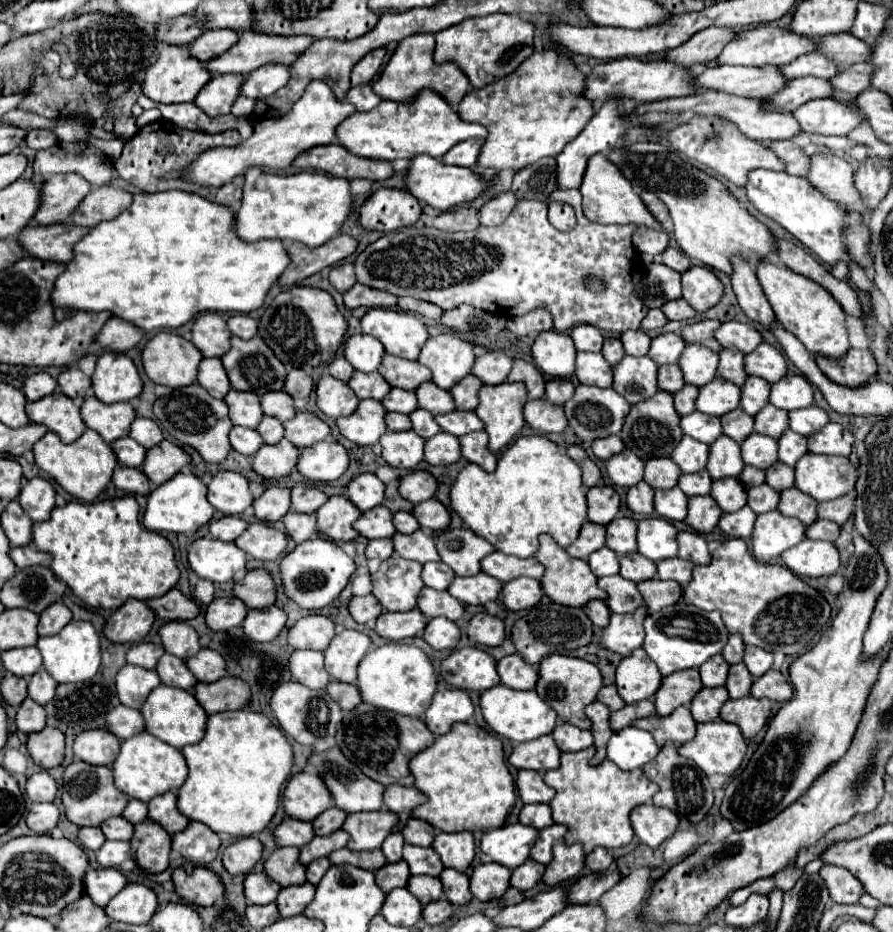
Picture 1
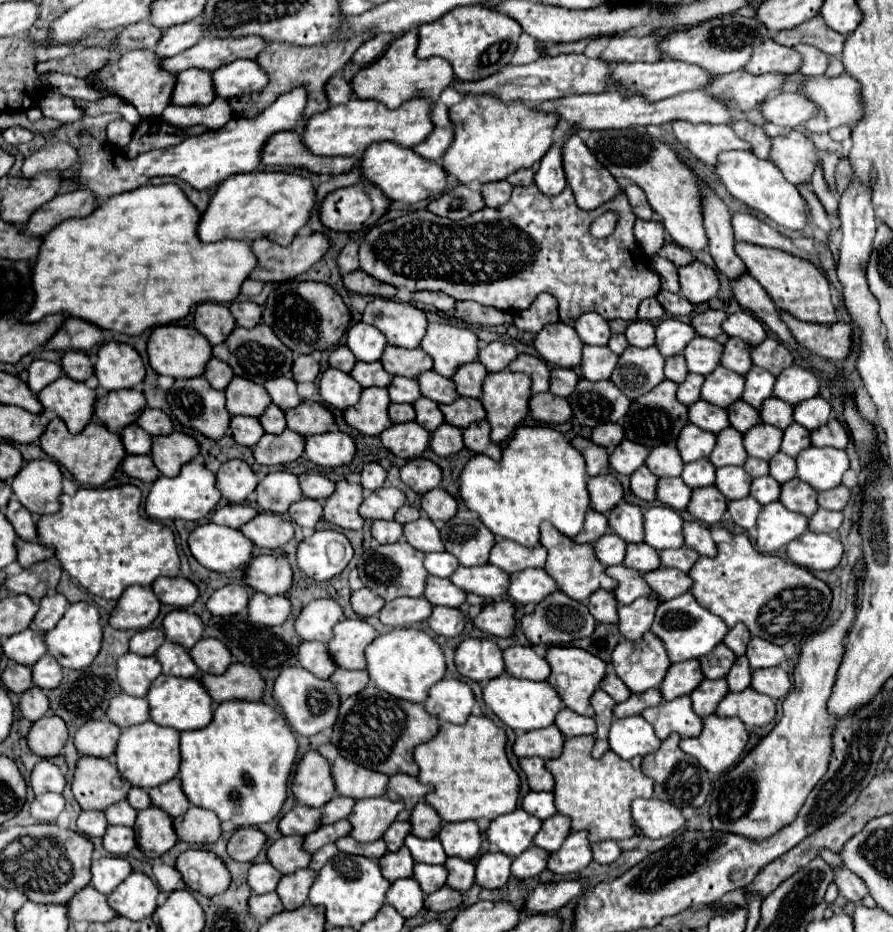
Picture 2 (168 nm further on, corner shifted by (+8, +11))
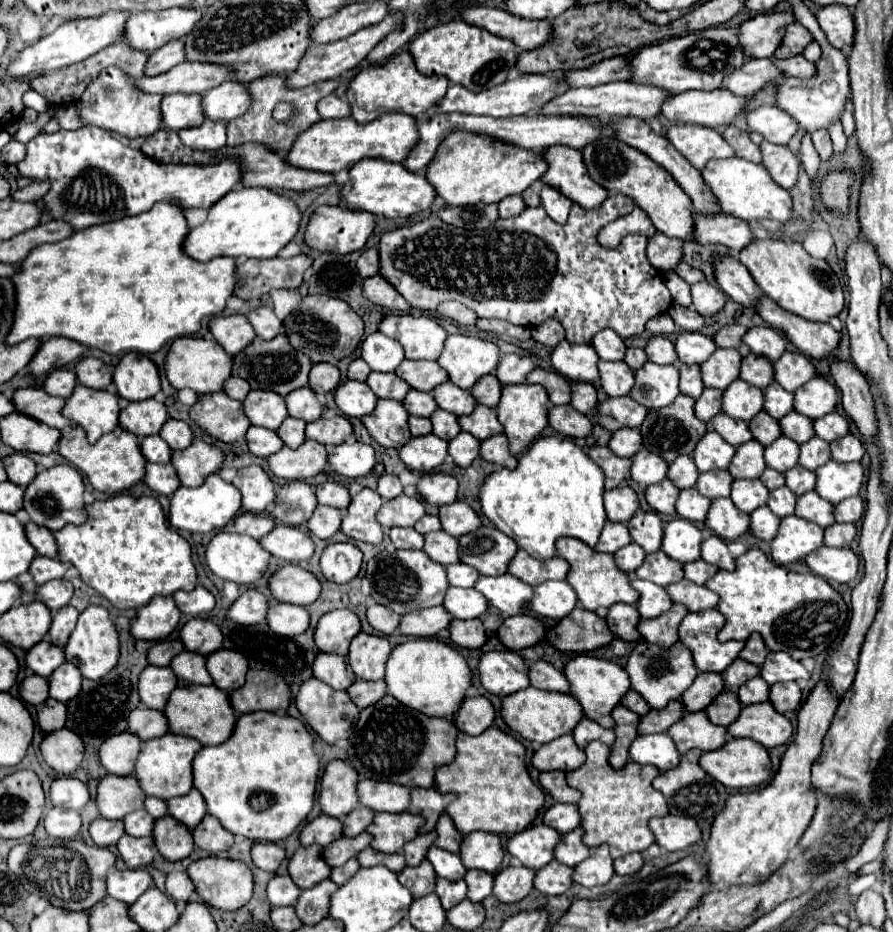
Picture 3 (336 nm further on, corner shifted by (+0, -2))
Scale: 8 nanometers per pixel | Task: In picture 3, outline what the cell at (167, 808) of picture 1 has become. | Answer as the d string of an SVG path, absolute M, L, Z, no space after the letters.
M192 789L186 795L168 799L166 805L168 805L168 815L172 815L180 823L188 825L188 829L194 829L206 815L206 805L204 805L204 799L198 793L198 789Z

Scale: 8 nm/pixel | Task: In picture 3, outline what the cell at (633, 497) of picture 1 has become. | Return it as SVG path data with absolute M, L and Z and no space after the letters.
M664 479L660 483L646 487L646 501L656 513L672 515L678 493L680 493L680 489L670 479Z

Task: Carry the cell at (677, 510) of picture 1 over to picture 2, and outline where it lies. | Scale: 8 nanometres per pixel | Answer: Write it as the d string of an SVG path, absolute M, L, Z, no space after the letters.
M660 478L658 502L666 504L674 510L686 510L690 496L692 496L692 488L688 488L682 478Z

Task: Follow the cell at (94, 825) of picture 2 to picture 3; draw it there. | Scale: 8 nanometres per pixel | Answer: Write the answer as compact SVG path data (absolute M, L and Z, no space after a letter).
M98 817L90 825L90 837L98 847L110 847L116 845L116 841L124 835L124 823L122 821L110 821Z

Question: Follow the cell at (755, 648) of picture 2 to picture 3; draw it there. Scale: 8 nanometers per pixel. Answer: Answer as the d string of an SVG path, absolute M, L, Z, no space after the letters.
M786 651L770 653L760 667L760 677L768 683L780 683L780 681L798 681L798 679L810 679L810 673L804 669L804 665L796 659L792 659Z

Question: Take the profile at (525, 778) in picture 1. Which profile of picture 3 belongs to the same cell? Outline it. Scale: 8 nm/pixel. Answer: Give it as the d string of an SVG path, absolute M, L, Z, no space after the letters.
M550 771L550 773L540 773L538 777L542 789L558 803L576 803L580 793L572 787L568 787L564 773L562 771Z

